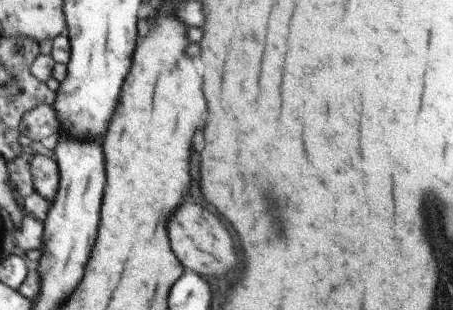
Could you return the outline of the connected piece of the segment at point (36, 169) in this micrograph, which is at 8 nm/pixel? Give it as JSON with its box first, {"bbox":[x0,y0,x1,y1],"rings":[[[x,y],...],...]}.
{"bbox":[30,155,59,201],"rings":[[[35,155],[30,169],[35,192],[52,201],[59,189],[59,170],[54,158]]]}

